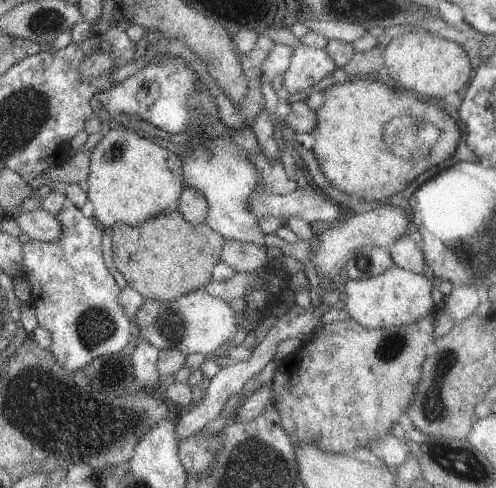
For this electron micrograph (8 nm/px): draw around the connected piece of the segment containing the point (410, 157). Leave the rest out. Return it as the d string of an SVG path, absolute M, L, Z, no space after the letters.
M375 77L352 78L344 82L344 84L334 84L334 86L326 88L323 92L324 102L322 102L322 106L320 106L318 110L312 110L306 102L293 102L291 104L292 106L290 106L290 112L288 112L288 116L285 118L285 124L291 130L294 130L294 132L314 134L316 142L314 142L314 148L312 148L312 150L314 150L314 155L318 158L318 165L324 176L326 176L326 181L330 182L332 186L336 186L341 192L352 194L352 196L356 196L357 199L361 201L382 201L399 194L416 176L420 176L424 170L434 168L434 166L438 166L440 162L444 162L446 158L450 158L450 156L454 155L462 138L462 132L456 120L454 120L446 110L424 102L424 100L418 100L418 98L416 98L414 94L410 94L410 92L394 90L394 88L378 81Z

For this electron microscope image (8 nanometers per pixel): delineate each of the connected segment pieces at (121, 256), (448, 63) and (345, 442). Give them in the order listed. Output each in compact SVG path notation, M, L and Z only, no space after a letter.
M179 211L154 216L138 226L117 223L108 229L112 235L112 254L116 270L124 275L127 286L134 288L144 299L174 301L194 290L204 288L212 281L212 270L221 261L226 240L205 223L191 224Z
M421 31L406 32L390 39L383 58L390 78L398 86L428 98L445 98L458 93L470 82L470 60L456 42Z
M435 314L424 316L413 324L388 329L368 329L349 319L328 323L313 337L307 337L292 356L282 360L271 384L274 405L280 412L282 428L290 436L290 441L293 444L310 442L332 454L354 456L353 451L360 446L368 448L378 438L389 434L414 398L422 364L432 351L434 324Z

